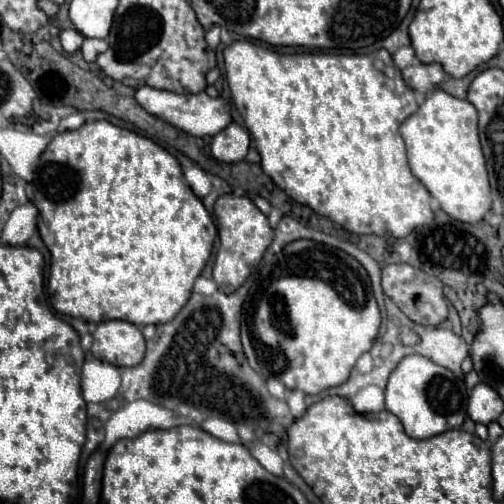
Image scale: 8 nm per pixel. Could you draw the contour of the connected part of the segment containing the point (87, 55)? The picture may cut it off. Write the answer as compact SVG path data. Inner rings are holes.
M85 38L83 46L81 46L81 54L85 58L85 62L95 62L97 56L101 52L107 50L107 42L105 40L97 40L97 38Z

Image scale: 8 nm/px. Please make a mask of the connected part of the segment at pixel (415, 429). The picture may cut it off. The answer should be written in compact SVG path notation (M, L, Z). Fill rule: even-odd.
M413 354L405 356L389 374L385 408L401 420L407 436L423 440L461 428L467 414L467 390L463 380L459 380L453 372L447 372L447 368L427 360L425 356Z

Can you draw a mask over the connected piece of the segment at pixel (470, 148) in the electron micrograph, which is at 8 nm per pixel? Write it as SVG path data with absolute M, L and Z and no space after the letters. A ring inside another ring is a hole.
M435 88L415 114L401 124L411 172L425 184L441 208L459 222L475 224L491 210L491 188L477 132L477 110L471 102Z

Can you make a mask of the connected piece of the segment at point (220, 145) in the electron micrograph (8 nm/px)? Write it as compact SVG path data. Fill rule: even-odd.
M231 122L225 130L213 136L211 154L221 162L241 162L249 150L249 132Z

